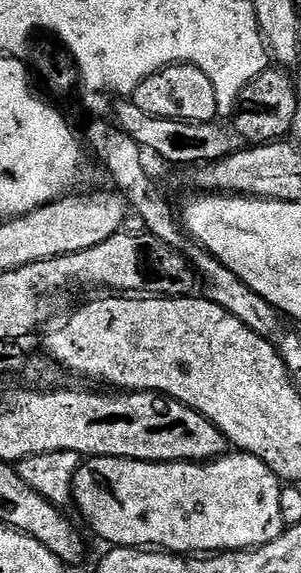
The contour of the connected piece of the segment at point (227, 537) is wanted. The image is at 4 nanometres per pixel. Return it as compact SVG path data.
M230 452L225 456L214 459L213 462L141 462L127 458L87 458L79 465L75 474L73 486L73 505L78 505L80 513L86 517L86 522L103 538L115 546L137 546L139 548L153 548L171 554L185 554L187 556L209 556L224 550L255 550L280 536L284 525L280 512L280 496L283 483L259 458L251 454Z

